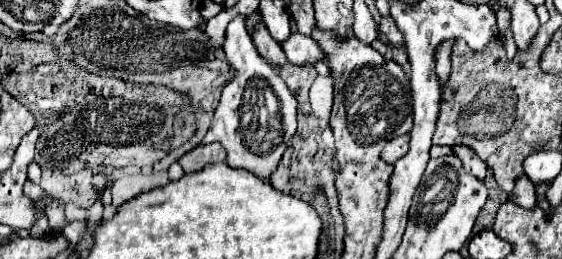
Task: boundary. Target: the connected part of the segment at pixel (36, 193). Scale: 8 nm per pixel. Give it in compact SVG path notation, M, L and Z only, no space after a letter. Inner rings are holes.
M29 179L26 181L23 192L25 196L27 196L27 198L31 198L33 202L39 202L39 200L43 200L43 202L45 202L45 208L47 208L47 206L53 202L53 198L51 198L47 192L43 192L38 184L31 182Z

